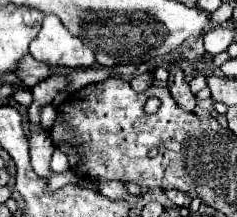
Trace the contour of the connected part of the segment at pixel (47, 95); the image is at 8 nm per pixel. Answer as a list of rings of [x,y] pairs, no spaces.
[[[53,74],[53,76],[41,80],[39,84],[35,84],[35,86],[31,88],[31,92],[33,92],[33,104],[29,106],[29,118],[33,120],[35,126],[39,124],[39,112],[41,112],[41,108],[43,108],[45,104],[51,104],[51,100],[53,100],[61,90],[65,90],[65,88],[67,88],[67,80],[65,80],[65,76],[61,76],[61,74]]]

